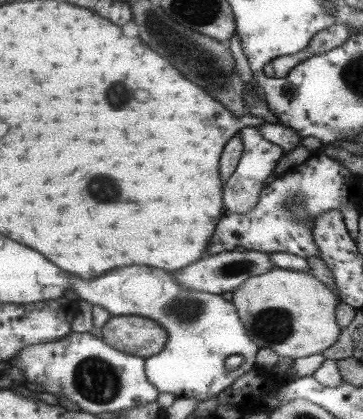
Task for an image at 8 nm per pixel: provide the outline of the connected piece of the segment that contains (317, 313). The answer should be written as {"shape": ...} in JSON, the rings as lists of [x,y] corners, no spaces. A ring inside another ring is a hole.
{"shape":[[[274,267],[265,274],[254,276],[233,292],[231,302],[237,307],[237,314],[244,324],[245,330],[260,348],[270,348],[280,357],[304,358],[310,354],[321,354],[336,344],[338,336],[342,333],[337,322],[337,305],[340,303],[338,296],[326,287],[316,276],[305,271],[290,271]]]}

